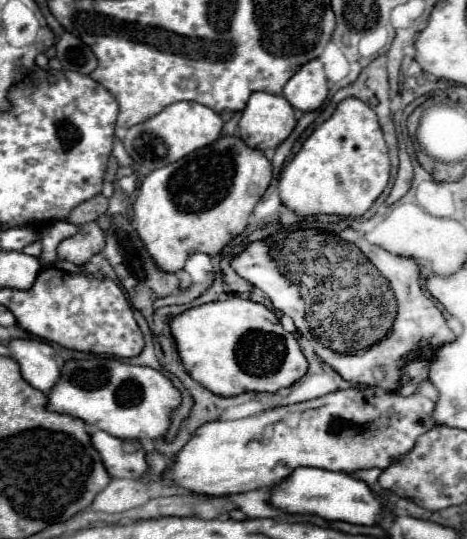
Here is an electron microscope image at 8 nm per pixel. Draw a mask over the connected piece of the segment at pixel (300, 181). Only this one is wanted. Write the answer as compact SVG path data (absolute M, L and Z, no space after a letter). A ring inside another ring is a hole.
M349 97L339 103L331 119L321 123L307 137L301 151L291 159L291 163L285 165L279 179L279 197L283 205L293 213L297 213L299 217L311 217L321 213L339 215L339 217L361 217L387 187L389 169L391 169L391 163L387 155L387 145L385 145L383 131L379 127L375 111L363 101Z

